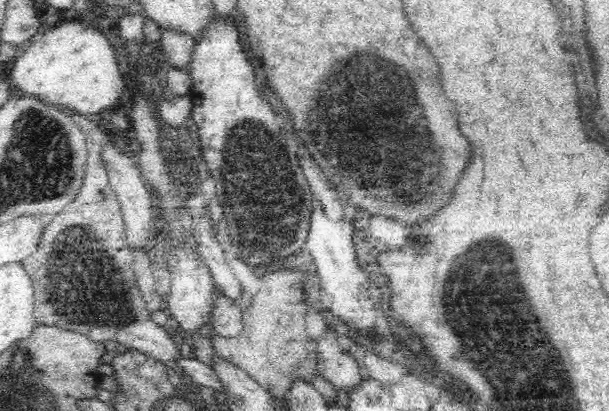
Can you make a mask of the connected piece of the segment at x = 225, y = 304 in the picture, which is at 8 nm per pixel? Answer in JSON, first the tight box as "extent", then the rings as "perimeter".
{"extent":[211,294,243,338],"perimeter":[[[219,294],[214,296],[213,306],[211,317],[215,334],[227,338],[239,336],[243,330],[243,312],[239,309],[239,304]]]}

